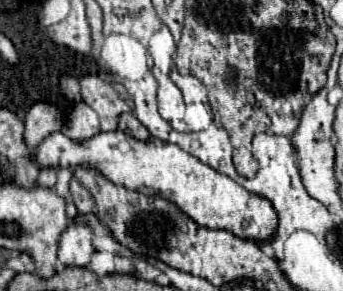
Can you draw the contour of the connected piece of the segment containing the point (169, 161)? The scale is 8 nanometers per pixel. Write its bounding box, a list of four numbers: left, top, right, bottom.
[35,129,279,243]

